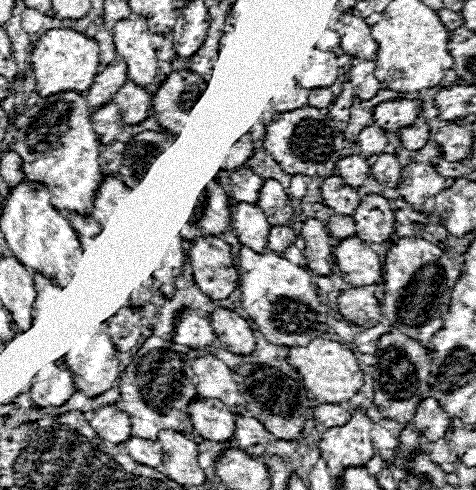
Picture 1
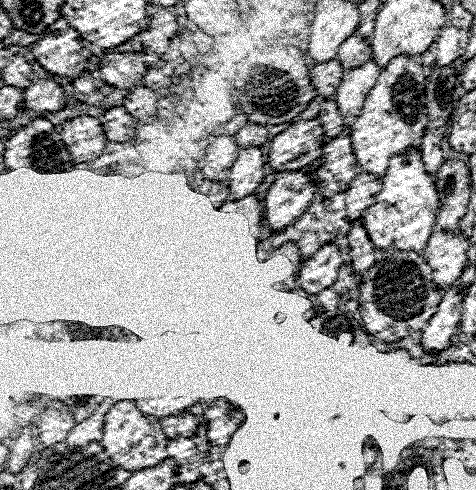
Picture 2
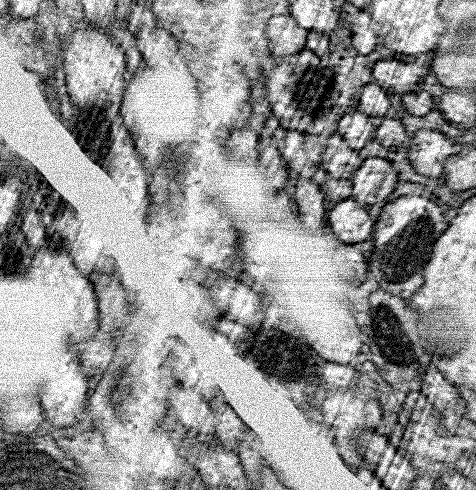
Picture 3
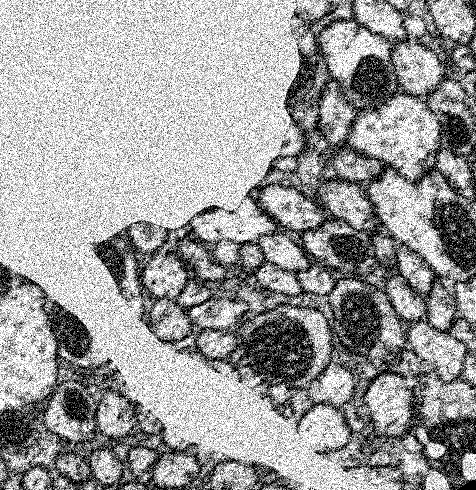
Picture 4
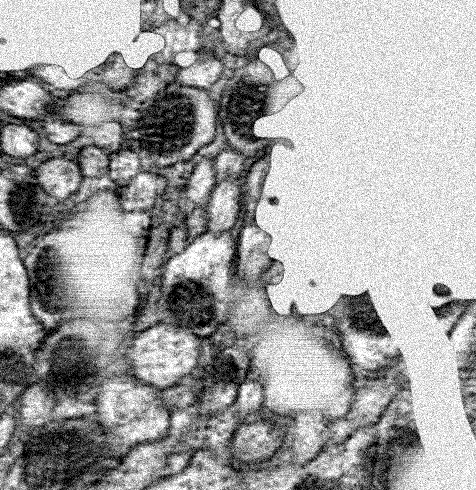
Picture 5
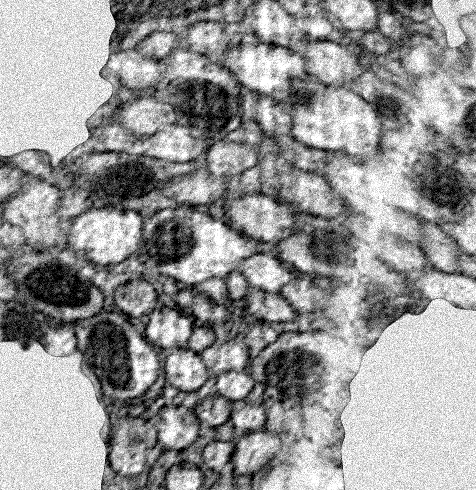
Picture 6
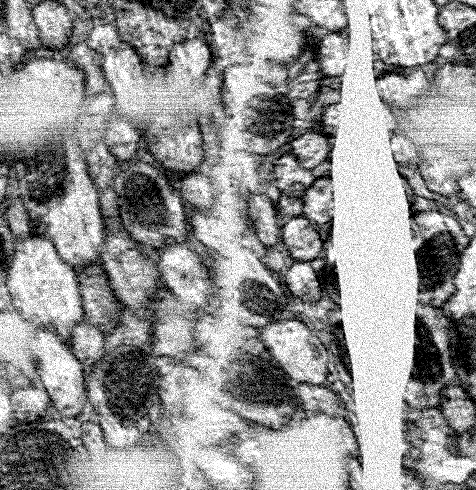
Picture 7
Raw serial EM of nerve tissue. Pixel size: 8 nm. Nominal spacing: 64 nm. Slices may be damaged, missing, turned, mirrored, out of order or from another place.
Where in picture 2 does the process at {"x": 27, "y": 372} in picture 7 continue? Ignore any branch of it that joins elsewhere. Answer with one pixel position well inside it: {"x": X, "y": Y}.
{"x": 445, "y": 255}

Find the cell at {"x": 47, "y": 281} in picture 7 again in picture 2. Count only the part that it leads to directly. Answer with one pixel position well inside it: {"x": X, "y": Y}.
{"x": 408, "y": 207}

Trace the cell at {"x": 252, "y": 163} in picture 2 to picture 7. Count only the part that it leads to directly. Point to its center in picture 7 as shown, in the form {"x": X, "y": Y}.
{"x": 210, "y": 232}

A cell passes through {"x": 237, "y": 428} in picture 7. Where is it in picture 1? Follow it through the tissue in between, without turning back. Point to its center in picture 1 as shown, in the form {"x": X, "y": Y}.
{"x": 251, "y": 435}

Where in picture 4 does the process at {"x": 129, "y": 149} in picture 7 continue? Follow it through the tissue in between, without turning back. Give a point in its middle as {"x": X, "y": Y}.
{"x": 405, "y": 302}

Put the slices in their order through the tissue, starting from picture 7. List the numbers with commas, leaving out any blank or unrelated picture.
7, 3, 1, 6, 4, 5, 2

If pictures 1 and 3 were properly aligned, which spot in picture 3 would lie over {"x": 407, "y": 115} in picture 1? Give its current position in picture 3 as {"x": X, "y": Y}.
{"x": 405, "y": 79}

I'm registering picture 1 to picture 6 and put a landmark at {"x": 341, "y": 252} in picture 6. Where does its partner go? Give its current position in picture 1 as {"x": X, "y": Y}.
{"x": 147, "y": 151}

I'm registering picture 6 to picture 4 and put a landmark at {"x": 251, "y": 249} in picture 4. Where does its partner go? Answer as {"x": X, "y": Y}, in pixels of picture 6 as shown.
{"x": 240, "y": 279}

